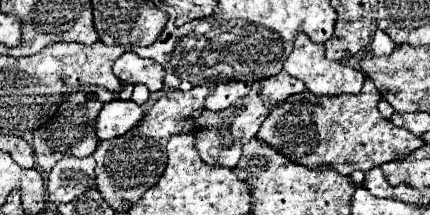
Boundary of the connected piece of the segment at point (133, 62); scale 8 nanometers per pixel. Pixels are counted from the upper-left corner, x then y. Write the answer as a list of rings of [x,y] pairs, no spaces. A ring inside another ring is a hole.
[[[127,50],[127,52],[113,64],[113,72],[115,72],[115,76],[117,76],[121,82],[125,82],[125,84],[145,84],[145,86],[149,88],[149,92],[161,92],[161,90],[163,90],[161,78],[165,76],[165,70],[163,70],[157,62],[139,58],[133,50]]]

